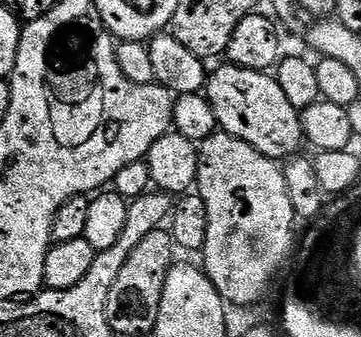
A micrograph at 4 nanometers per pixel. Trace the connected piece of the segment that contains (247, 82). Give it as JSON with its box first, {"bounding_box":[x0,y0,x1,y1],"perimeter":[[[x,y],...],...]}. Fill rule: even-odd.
{"bounding_box":[205,64,305,160],"perimeter":[[[224,64],[219,71],[208,77],[205,97],[213,108],[219,121],[219,130],[231,134],[234,138],[245,140],[257,152],[267,158],[287,160],[298,155],[305,146],[303,129],[299,123],[300,111],[289,104],[285,92],[281,92],[279,83],[270,73],[253,71],[249,68]]]}

